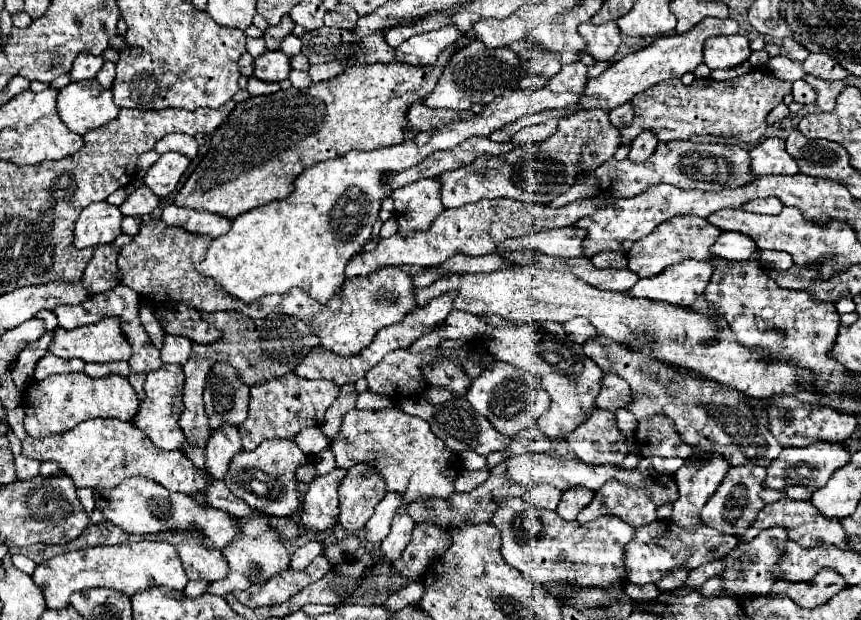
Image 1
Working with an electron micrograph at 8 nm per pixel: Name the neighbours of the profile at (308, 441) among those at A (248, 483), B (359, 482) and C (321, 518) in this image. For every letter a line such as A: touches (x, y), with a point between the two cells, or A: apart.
A: touches (301, 449)
B: apart
C: apart

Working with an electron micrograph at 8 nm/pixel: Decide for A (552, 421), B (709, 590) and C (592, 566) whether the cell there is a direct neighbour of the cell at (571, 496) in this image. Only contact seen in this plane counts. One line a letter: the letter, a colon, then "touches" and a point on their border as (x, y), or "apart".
A: apart
B: apart
C: touches (563, 518)

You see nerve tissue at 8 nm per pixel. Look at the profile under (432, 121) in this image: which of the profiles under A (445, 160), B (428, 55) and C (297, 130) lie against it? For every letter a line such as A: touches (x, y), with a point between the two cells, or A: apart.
A: apart
B: apart
C: touches (408, 109)

